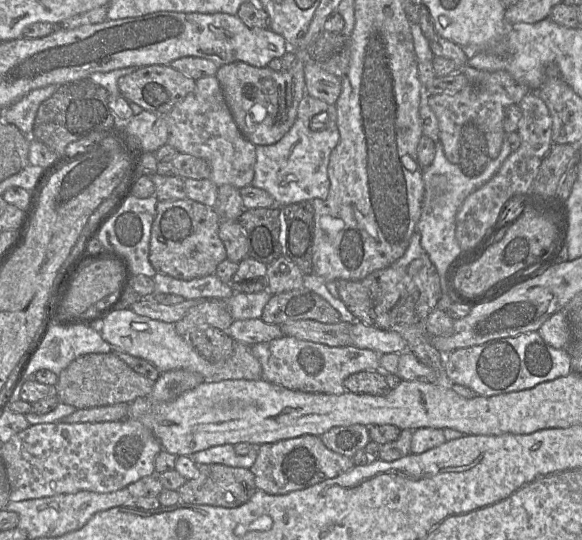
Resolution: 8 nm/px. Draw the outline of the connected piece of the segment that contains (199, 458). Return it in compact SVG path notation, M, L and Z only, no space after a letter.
M224 444L210 447L191 455L191 459L198 465L223 464L231 467L250 469L254 464L259 447L254 447L247 455L237 455L234 445Z

